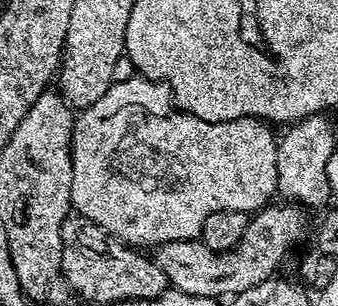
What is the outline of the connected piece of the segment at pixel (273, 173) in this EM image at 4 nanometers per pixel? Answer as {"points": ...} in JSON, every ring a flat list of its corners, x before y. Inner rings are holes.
{"points":[[134,74,128,80,118,80,113,82,112,85,106,90,106,94,102,94,102,98,98,98,98,102,94,102,88,108,83,109,76,116,76,128,72,131,72,206,75,215,83,216,89,224,96,225,97,229,103,230,105,233,111,234,115,239,129,245,135,246,140,250,148,250,148,247,159,246,166,242,178,242,179,240,195,240,199,237,200,232,206,226,206,220,210,218,212,214,218,214,219,212,246,212,249,214,255,214,265,207,277,195,276,187,278,186,278,150,276,145,278,143,278,136,275,132,273,125,263,120,251,120,250,118,238,118,237,120,231,120,230,122,206,122,202,118,198,118,194,114,184,112,182,109,176,107,176,102,172,98,172,91,169,90,166,84,160,83,158,80,148,80,145,76]]}

